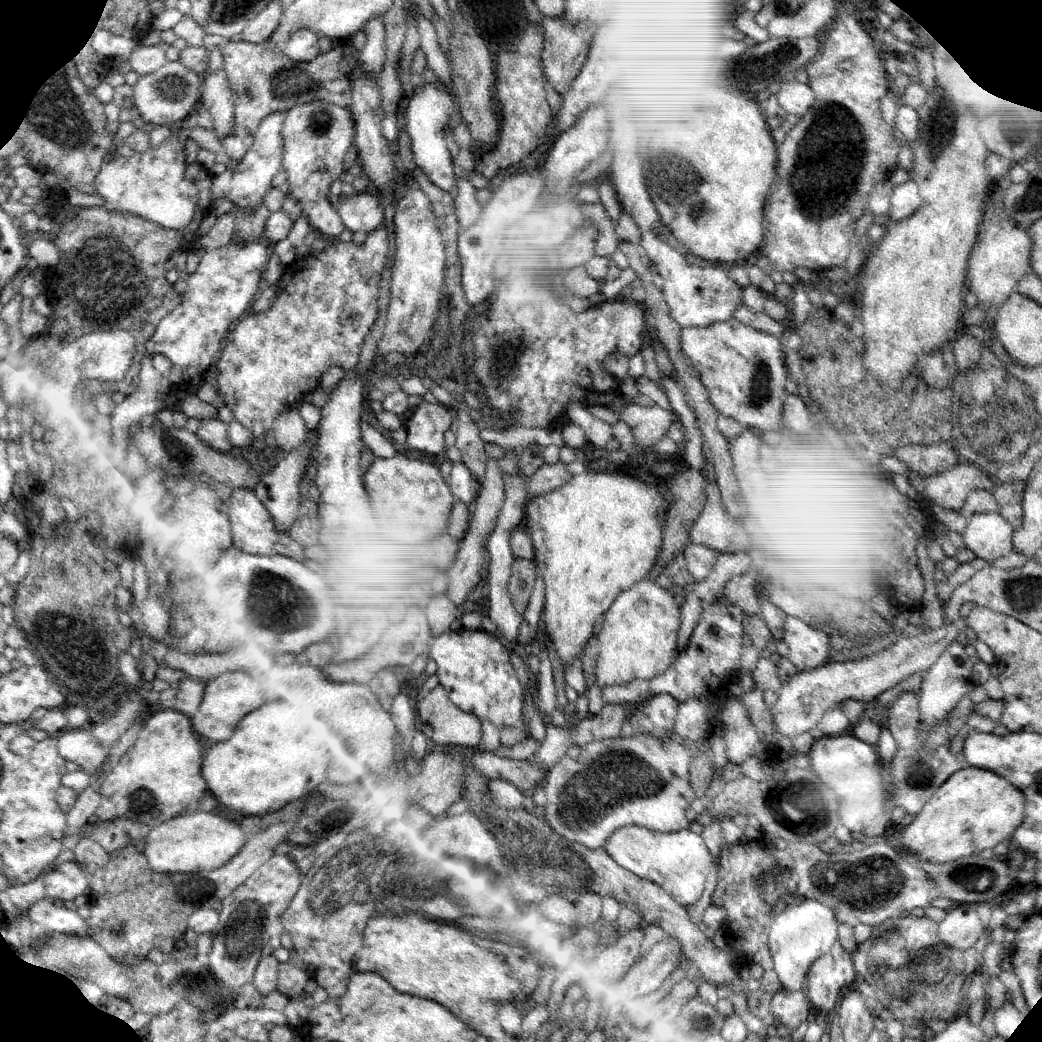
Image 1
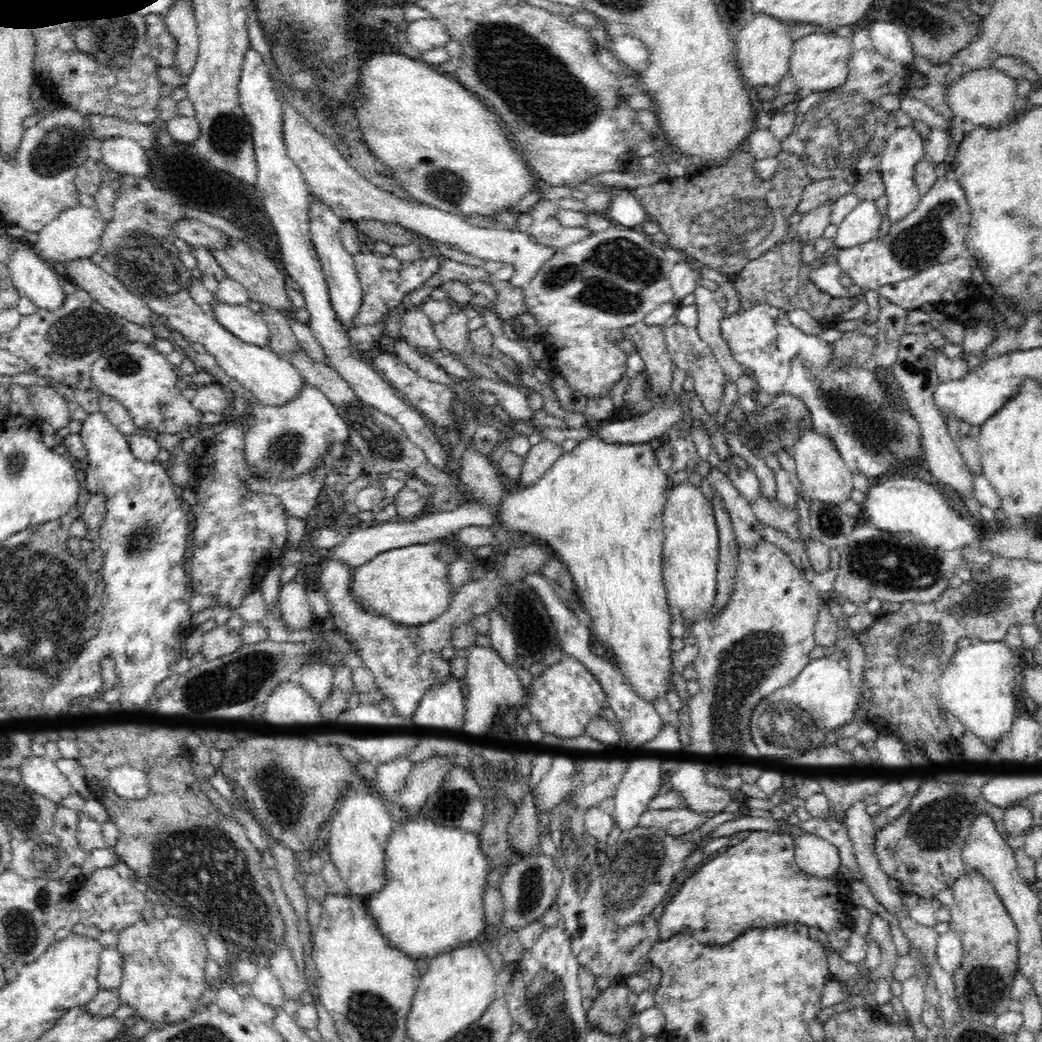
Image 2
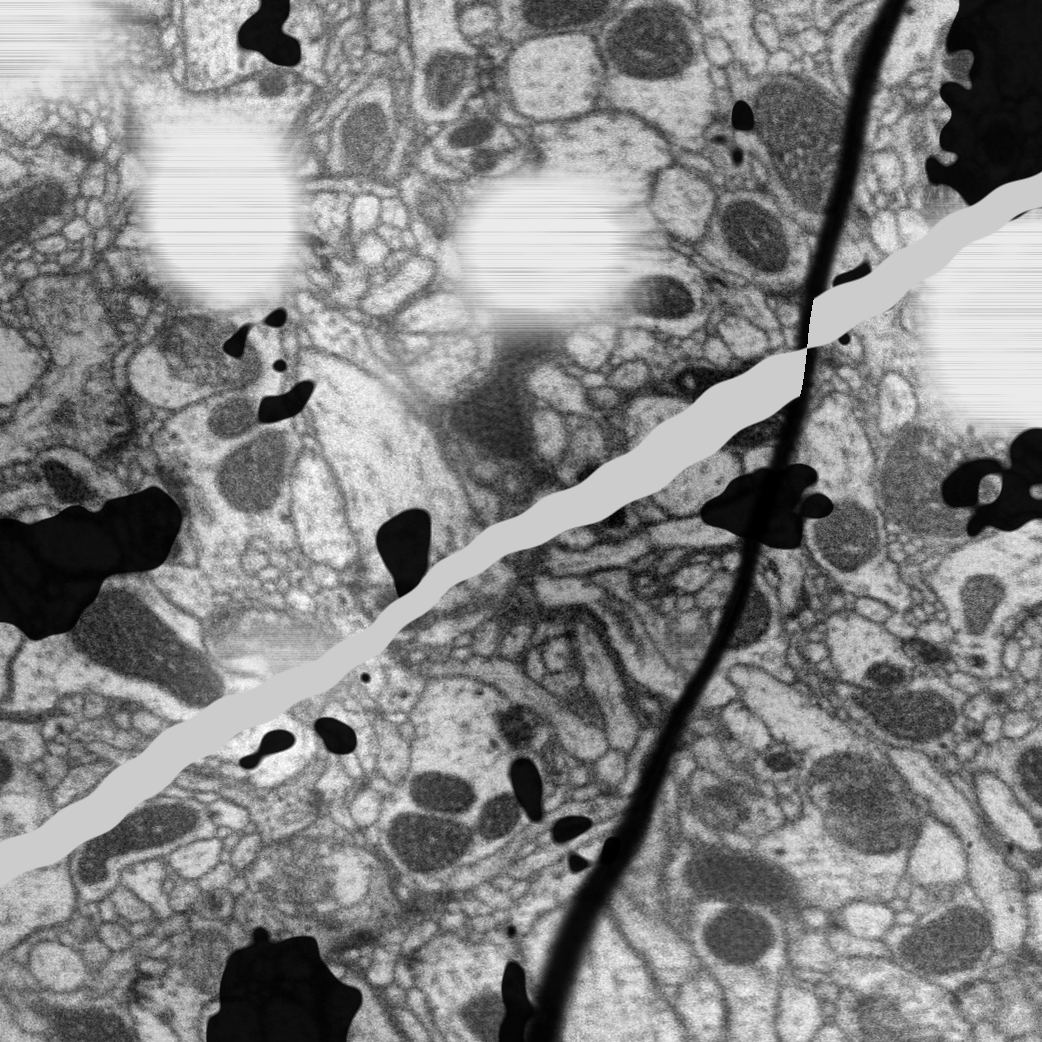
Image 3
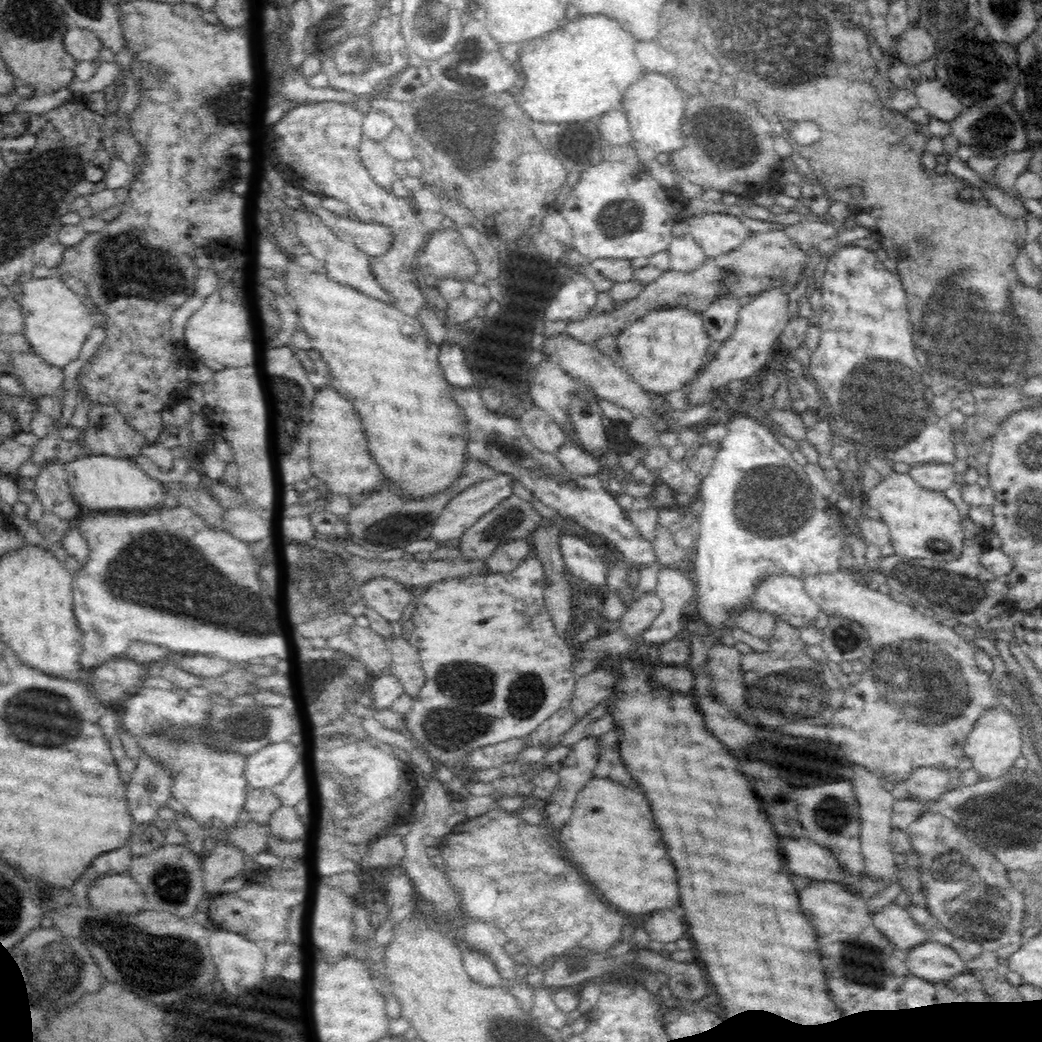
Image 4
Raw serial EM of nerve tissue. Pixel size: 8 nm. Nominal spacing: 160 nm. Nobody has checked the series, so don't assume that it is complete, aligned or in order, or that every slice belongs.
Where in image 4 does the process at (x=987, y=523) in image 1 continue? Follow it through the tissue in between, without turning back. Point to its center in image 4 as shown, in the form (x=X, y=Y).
(x=266, y=768)

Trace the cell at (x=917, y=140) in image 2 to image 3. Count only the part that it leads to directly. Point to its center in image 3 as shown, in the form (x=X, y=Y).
(x=146, y=879)

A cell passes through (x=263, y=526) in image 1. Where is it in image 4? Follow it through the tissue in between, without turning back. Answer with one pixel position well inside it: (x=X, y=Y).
(x=717, y=234)

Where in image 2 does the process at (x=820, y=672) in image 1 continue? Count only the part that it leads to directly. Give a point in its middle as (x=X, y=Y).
(x=823, y=475)

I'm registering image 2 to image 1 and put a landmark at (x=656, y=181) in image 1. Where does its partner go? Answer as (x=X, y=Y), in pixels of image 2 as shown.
(x=396, y=186)

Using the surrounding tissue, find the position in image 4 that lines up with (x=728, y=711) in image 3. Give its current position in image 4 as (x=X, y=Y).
(x=785, y=601)

